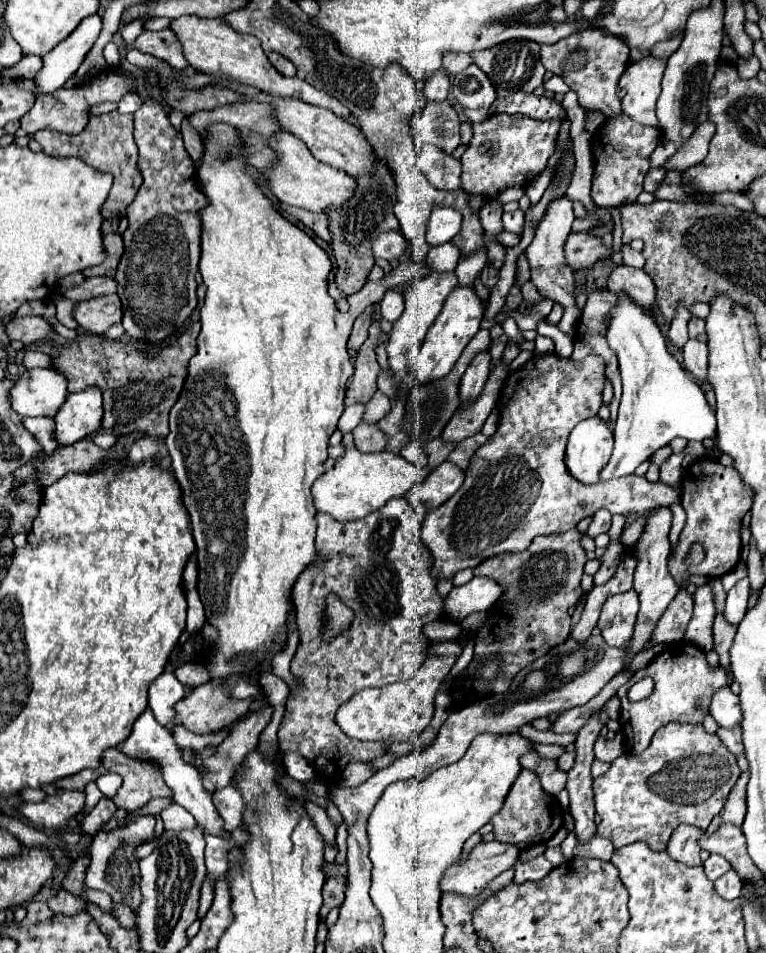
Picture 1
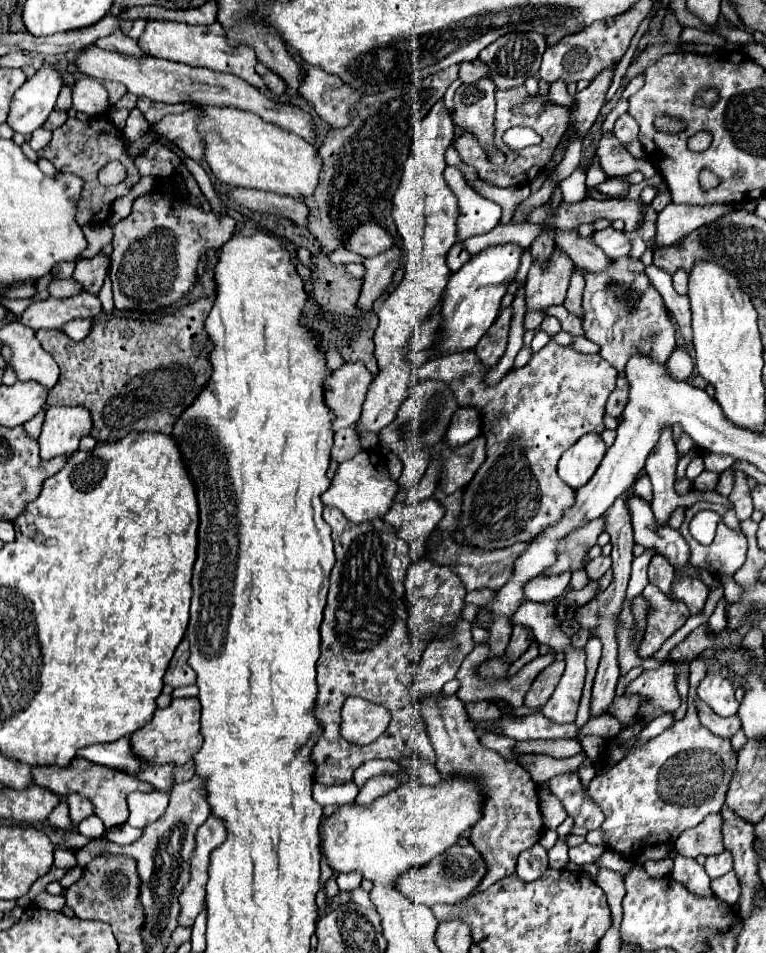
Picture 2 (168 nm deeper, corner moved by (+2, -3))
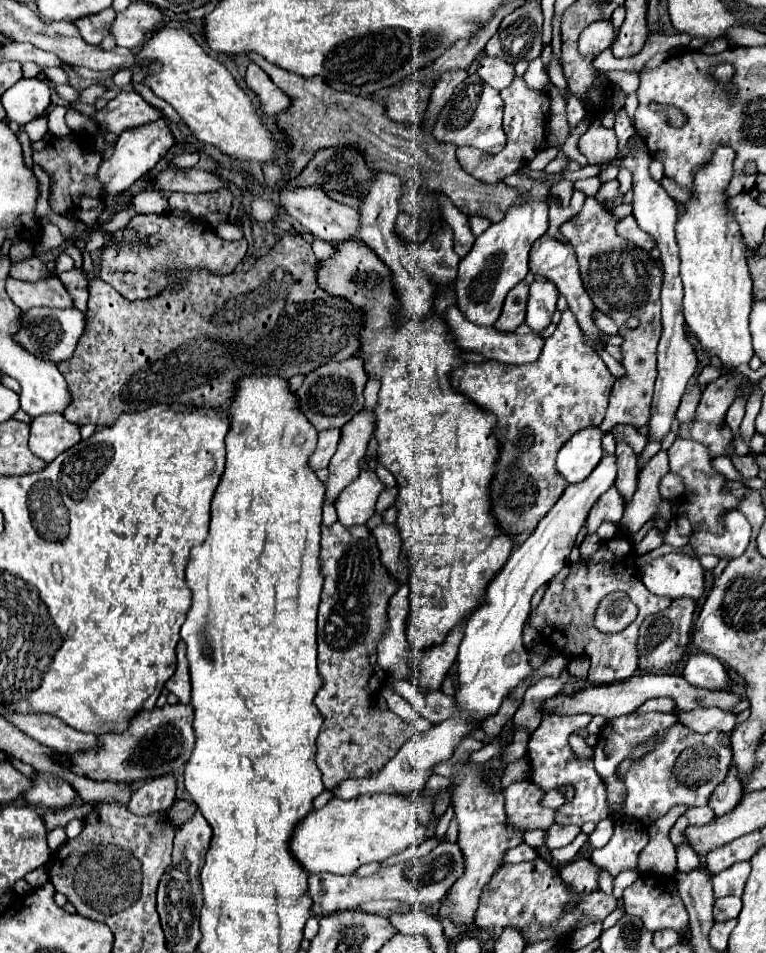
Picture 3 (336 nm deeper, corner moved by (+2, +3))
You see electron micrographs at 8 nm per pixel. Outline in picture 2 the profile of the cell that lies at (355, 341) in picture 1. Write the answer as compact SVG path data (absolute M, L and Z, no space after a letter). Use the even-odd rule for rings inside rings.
M393 244L389 250L377 256L363 260L365 278L357 304L363 312L369 312L373 308L373 302L393 282L393 274L401 268L401 264L403 264L403 250L397 244Z

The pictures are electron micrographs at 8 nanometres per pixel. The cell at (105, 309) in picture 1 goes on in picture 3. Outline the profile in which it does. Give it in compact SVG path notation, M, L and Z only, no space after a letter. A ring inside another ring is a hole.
M7 278L5 290L9 298L21 308L21 312L27 312L35 306L73 308L73 298L59 278L47 278L43 282L23 282Z

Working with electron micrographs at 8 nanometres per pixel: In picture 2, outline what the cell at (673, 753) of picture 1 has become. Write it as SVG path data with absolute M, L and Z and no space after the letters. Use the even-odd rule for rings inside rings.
M691 704L683 720L673 722L659 736L635 748L617 766L605 770L603 774L597 774L591 780L589 794L593 796L593 800L597 800L597 804L605 812L605 822L601 828L605 832L607 846L623 856L631 856L639 854L643 848L653 844L663 844L663 842L673 844L673 840L677 840L677 836L683 830L697 826L707 814L721 810L721 806L725 804L725 792L729 788L729 780L735 772L735 764L737 764L737 752L733 750L731 742L703 728L697 710Z

